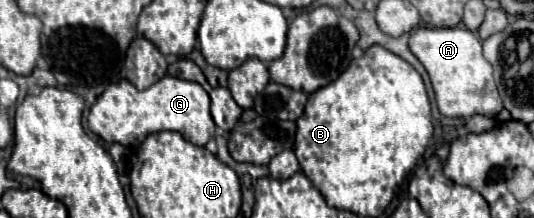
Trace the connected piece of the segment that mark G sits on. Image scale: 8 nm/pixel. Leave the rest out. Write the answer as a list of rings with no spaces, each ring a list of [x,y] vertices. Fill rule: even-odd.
[[[170,75],[162,77],[144,91],[138,91],[126,79],[108,85],[90,109],[88,129],[108,143],[120,143],[126,147],[136,147],[148,135],[158,131],[178,131],[186,141],[204,147],[216,133],[216,125],[210,115],[208,93],[198,83]]]

